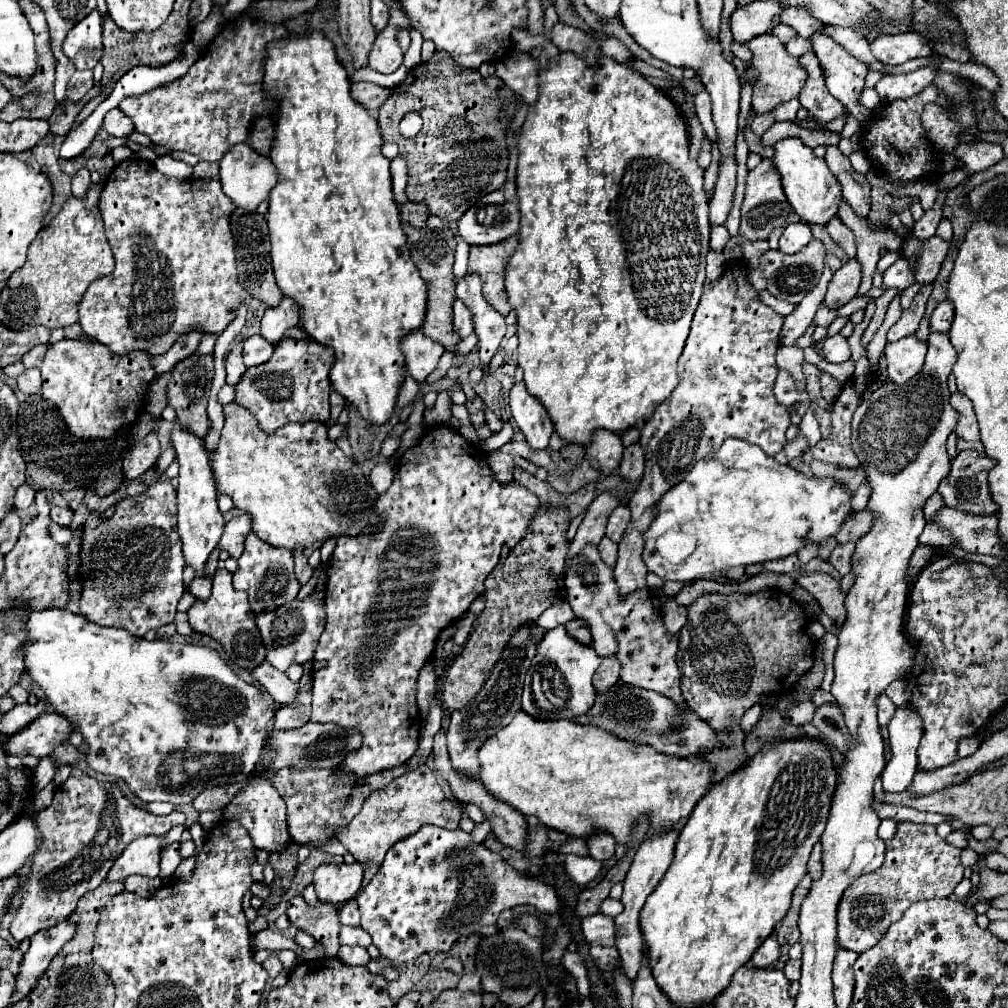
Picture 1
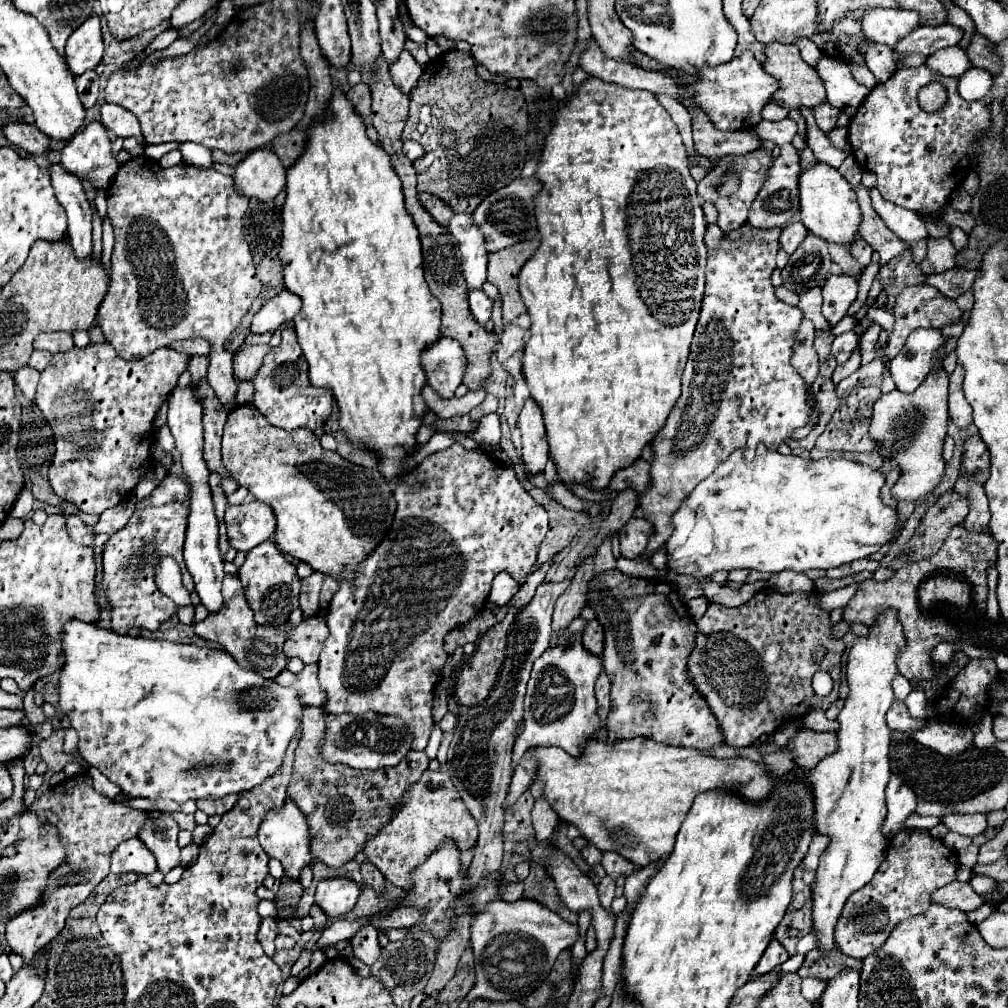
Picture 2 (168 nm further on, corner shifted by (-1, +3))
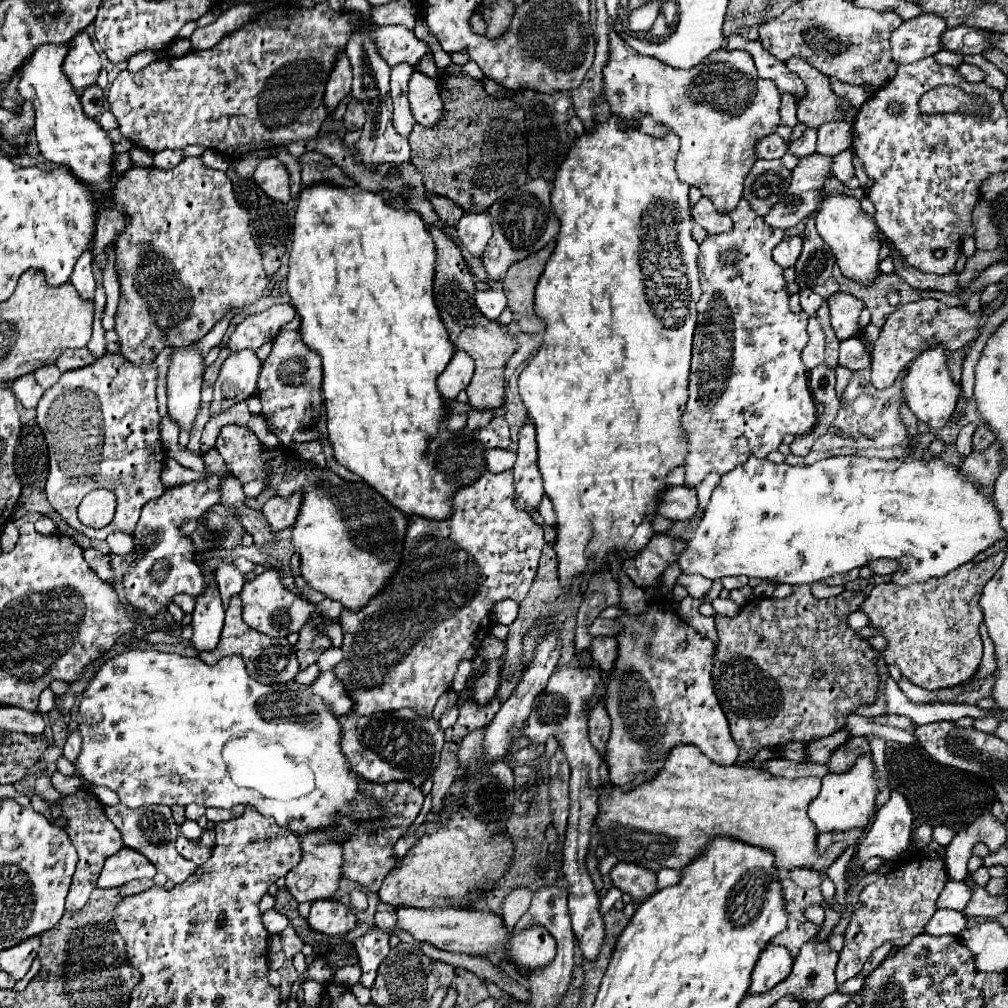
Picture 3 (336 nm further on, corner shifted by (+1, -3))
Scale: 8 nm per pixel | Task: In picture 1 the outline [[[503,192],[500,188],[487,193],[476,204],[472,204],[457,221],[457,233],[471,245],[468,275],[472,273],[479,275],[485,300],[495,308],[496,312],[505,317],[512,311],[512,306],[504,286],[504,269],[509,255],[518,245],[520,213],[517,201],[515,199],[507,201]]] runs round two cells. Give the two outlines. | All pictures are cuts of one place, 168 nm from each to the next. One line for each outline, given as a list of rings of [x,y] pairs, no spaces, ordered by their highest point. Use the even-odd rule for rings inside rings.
[[[503,189],[487,193],[472,204],[457,221],[457,233],[467,244],[495,244],[518,235],[520,213],[517,201],[505,199]]]
[[[512,235],[495,244],[471,245],[469,250],[468,275],[479,275],[485,300],[503,317],[512,311],[504,286],[504,269],[516,245],[518,235]]]

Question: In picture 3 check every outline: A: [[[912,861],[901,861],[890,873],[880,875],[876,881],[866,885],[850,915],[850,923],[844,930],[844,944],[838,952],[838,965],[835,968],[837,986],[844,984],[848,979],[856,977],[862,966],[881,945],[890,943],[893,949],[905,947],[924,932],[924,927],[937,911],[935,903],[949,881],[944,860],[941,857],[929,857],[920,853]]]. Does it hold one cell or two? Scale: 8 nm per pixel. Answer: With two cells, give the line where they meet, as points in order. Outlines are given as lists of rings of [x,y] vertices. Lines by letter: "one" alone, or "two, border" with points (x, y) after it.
A: one

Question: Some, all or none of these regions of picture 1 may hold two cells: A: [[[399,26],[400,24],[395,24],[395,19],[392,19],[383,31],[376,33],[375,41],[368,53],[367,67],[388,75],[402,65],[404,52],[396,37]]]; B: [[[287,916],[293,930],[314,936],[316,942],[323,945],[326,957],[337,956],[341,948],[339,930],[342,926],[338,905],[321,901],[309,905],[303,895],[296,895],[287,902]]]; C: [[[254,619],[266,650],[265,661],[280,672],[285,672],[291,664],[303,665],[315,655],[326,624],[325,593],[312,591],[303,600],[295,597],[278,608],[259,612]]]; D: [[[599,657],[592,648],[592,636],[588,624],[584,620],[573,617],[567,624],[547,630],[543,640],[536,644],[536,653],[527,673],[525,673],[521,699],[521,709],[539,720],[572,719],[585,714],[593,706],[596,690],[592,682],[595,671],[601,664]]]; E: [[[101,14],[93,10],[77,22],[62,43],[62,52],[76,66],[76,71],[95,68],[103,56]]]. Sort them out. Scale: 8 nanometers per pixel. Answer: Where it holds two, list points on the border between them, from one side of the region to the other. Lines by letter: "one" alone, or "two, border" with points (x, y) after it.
A: one
B: one
C: one
D: two, border (564, 625), (565, 630), (574, 639), (591, 645)
E: one

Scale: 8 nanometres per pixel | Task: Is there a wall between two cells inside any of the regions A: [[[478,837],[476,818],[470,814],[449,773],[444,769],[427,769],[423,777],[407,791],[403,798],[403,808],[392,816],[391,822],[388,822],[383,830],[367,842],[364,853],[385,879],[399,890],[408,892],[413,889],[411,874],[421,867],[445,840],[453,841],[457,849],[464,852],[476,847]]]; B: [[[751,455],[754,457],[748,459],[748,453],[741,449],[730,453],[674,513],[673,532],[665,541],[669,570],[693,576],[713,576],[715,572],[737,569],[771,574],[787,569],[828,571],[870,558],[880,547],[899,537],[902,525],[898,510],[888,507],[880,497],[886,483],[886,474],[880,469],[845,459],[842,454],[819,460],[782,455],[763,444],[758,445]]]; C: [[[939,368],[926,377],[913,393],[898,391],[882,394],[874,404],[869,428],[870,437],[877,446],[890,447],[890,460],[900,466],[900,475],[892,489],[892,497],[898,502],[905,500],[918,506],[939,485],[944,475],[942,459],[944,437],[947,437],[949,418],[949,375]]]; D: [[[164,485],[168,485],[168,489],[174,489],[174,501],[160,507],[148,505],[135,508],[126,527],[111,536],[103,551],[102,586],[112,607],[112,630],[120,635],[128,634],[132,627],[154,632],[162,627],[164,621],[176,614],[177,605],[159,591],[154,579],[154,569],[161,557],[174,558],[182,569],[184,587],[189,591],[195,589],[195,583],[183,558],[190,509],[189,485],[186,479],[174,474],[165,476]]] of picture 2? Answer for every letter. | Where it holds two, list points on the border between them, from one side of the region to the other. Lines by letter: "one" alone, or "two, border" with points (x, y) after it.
A: one
B: one
C: one
D: one

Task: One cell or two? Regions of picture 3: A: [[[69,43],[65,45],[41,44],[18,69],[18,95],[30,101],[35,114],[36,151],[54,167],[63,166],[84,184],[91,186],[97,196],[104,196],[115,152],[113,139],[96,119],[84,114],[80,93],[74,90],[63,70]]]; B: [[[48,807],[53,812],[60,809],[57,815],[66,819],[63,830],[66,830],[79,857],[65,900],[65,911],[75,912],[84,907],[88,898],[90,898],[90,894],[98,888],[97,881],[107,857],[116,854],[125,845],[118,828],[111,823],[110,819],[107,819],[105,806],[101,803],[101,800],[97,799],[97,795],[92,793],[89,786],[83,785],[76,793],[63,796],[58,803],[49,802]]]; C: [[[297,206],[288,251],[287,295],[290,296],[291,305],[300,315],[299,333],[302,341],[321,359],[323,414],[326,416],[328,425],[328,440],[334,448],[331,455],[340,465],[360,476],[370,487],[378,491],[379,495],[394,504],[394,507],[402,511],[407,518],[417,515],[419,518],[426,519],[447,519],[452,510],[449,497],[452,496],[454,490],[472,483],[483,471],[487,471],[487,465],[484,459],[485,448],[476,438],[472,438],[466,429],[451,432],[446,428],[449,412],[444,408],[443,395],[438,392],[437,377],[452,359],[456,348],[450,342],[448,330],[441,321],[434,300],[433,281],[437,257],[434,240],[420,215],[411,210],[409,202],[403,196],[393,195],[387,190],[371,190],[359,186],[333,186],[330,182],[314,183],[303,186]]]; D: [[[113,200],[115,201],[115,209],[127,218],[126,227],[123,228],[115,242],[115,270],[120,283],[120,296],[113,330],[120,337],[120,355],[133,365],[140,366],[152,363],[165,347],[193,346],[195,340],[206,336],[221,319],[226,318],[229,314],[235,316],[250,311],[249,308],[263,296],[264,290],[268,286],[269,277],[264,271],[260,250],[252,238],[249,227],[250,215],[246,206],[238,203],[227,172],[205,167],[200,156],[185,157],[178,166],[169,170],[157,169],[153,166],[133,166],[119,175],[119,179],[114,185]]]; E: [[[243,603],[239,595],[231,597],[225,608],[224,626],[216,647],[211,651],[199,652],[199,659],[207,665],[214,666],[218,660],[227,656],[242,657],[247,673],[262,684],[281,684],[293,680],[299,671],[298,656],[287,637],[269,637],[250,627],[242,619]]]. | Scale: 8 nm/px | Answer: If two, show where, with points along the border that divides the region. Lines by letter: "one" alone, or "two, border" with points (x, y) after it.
A: one
B: one
C: one
D: one
E: one

